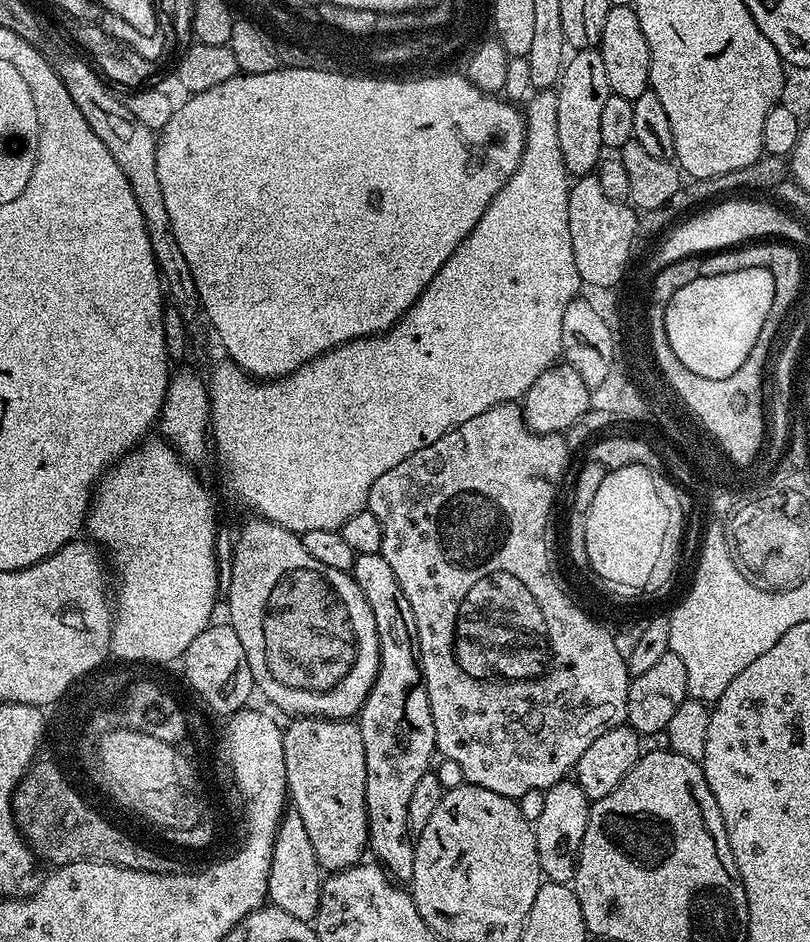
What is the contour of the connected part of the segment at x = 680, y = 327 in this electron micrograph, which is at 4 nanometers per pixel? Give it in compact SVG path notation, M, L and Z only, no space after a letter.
M743 268L717 276L699 276L670 298L664 311L664 333L668 349L682 362L686 370L694 370L702 378L726 378L746 362L761 333L762 324L774 302L774 278L768 268Z

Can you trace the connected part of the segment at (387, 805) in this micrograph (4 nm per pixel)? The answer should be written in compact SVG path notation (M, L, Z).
M379 552L357 555L350 575L362 590L366 602L370 602L370 610L374 610L374 626L378 630L380 647L380 669L358 713L358 723L362 730L362 746L366 750L365 798L368 815L368 848L377 856L373 857L393 881L408 882L414 874L414 836L408 830L406 809L410 806L414 786L424 773L429 771L431 764L428 763L436 752L434 718L430 714L430 698L426 694L424 676L420 672L414 610L410 610L410 602L406 602L406 594L402 594L402 586L398 586L398 578L394 578L394 570L390 570L390 562L386 562L386 558Z

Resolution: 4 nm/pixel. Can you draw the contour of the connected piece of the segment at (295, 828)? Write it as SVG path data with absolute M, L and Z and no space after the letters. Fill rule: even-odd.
M287 809L275 836L274 854L271 855L270 874L267 878L267 899L273 907L284 910L291 917L310 922L317 914L322 884L322 869L310 838L307 837L306 826L296 809Z

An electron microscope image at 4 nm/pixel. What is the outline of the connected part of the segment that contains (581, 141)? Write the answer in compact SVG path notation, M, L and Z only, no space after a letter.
M596 48L573 51L567 57L554 91L558 102L558 146L562 146L562 162L573 177L595 173L605 151L601 129L602 106L610 95L602 54Z

